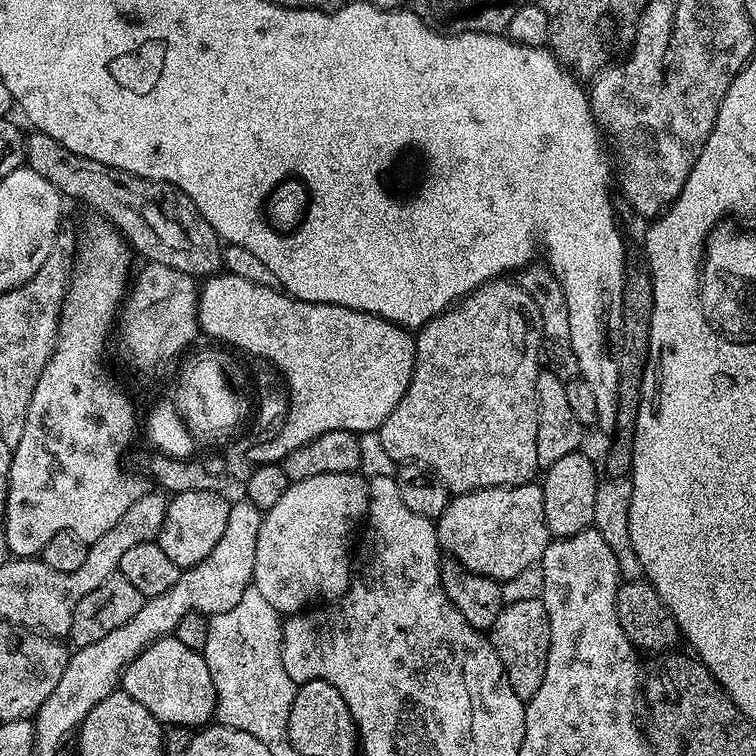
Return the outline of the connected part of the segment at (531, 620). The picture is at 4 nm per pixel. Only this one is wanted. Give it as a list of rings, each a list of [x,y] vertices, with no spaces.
[[[543,599],[505,604],[490,629],[490,639],[510,686],[514,686],[514,694],[525,702],[534,698],[534,694],[538,694],[538,686],[542,686],[542,677],[546,675],[546,658],[550,654],[550,618]]]

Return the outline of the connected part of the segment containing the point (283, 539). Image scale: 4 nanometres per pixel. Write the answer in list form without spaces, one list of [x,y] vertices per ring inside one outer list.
[[[359,471],[343,472],[342,474],[318,474],[315,478],[302,478],[301,480],[291,481],[286,494],[282,494],[282,498],[278,498],[278,502],[274,502],[274,506],[270,506],[270,510],[263,513],[264,521],[258,530],[258,550],[254,550],[253,585],[264,595],[266,602],[270,602],[270,606],[274,606],[274,610],[278,610],[281,614],[299,614],[309,606],[315,605],[319,601],[316,600],[319,596],[322,598],[321,601],[324,602],[339,600],[344,595],[344,591],[348,589],[348,582],[354,575],[354,552],[353,549],[350,550],[348,547],[352,544],[352,535],[355,534],[356,527],[358,527],[358,532],[362,521],[367,515],[368,480]]]

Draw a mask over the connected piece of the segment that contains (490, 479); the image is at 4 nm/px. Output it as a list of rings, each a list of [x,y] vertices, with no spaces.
[[[493,278],[480,288],[475,288],[469,296],[426,322],[415,333],[416,365],[412,371],[412,381],[402,394],[402,402],[394,406],[390,418],[379,428],[382,446],[386,446],[390,458],[398,462],[425,464],[431,472],[437,472],[442,482],[453,493],[473,492],[479,488],[502,488],[514,484],[526,484],[538,472],[538,398],[536,397],[536,376],[541,372],[540,341],[542,339],[542,321],[540,311],[527,287],[519,288],[511,284],[508,278]]]

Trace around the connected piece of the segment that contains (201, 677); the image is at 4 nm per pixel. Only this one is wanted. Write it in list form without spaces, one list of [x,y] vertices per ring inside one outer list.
[[[175,635],[163,636],[124,667],[122,691],[130,694],[134,702],[142,702],[164,726],[196,730],[207,725],[216,714],[216,691],[203,655],[190,650],[190,646],[182,646]]]

